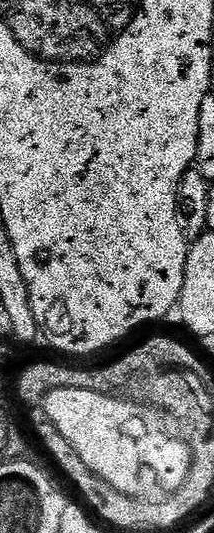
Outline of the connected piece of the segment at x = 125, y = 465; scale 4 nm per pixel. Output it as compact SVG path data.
M76 387L57 389L44 399L44 416L51 421L72 443L76 455L84 459L86 466L92 470L104 483L111 485L129 497L139 499L162 499L171 493L178 492L192 474L190 457L192 449L182 437L166 430L166 425L161 421L159 410L149 405L139 405L133 401L123 401L120 397L105 397L96 391L84 391Z

